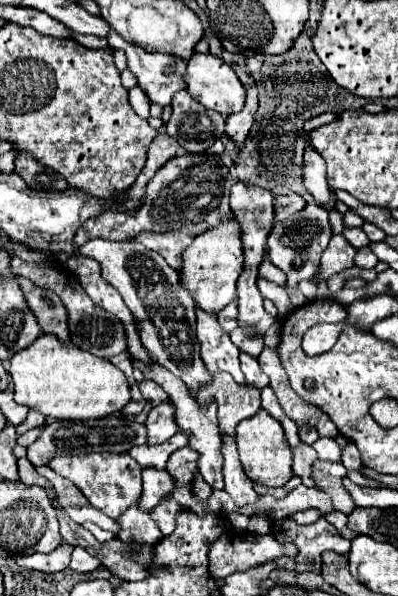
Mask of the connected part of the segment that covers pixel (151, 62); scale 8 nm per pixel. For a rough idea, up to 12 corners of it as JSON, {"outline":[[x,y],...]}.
{"outline":[[108,32],[152,104],[170,106],[186,88],[186,60],[146,52]]}

